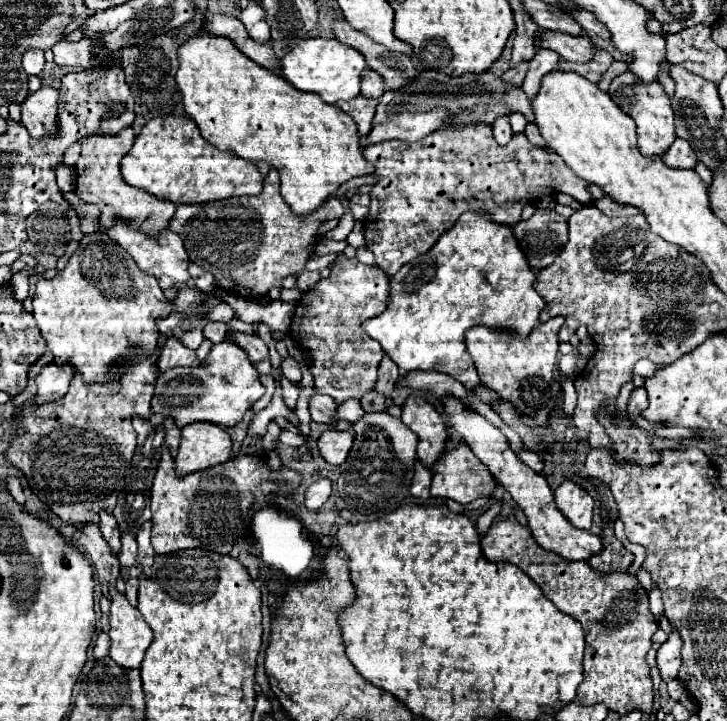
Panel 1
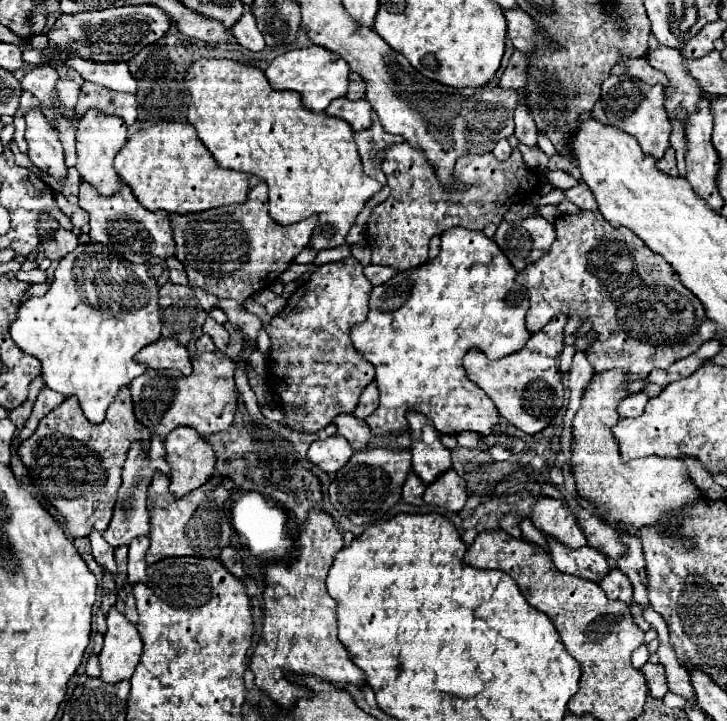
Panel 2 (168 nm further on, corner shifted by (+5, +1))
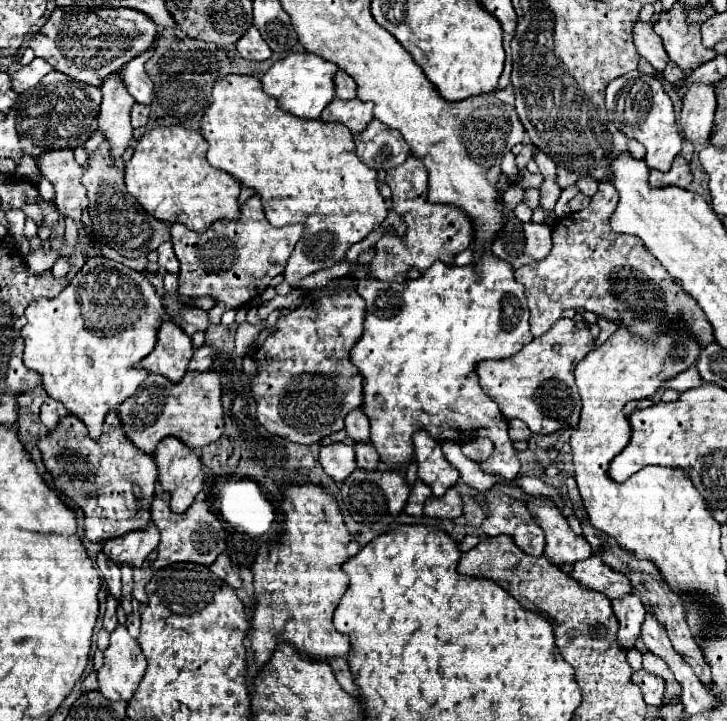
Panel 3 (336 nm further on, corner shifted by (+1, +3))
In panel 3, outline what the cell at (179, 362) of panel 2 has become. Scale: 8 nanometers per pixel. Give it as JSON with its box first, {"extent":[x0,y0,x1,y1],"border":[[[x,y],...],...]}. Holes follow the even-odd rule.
{"extent":[139,320,193,382],"border":[[[163,320],[157,328],[157,344],[153,352],[139,362],[141,368],[153,374],[161,374],[171,382],[179,382],[187,370],[187,364],[193,356],[191,338],[175,322]]]}

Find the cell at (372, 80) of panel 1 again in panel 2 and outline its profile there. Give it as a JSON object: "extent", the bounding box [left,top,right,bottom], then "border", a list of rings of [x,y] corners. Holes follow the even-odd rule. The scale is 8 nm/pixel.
{"extent":[347,74,365,100],"border":[[[351,74],[349,76],[349,92],[347,92],[347,98],[351,100],[359,100],[359,98],[365,98],[365,82],[359,74]]]}

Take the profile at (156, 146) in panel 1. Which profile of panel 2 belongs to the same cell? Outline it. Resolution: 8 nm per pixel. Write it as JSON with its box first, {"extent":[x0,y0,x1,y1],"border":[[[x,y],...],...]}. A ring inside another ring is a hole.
{"extent":[115,122,249,214],"border":[[[159,122],[137,130],[115,156],[115,170],[147,210],[165,210],[169,214],[203,212],[245,202],[249,194],[249,176],[221,168],[189,122]]]}

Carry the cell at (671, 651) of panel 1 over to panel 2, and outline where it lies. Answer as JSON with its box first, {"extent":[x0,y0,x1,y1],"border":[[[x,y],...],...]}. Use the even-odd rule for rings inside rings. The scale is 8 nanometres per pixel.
{"extent":[641,664,667,698],"border":[[[645,664],[641,668],[645,680],[647,680],[647,686],[649,686],[649,692],[653,698],[663,698],[665,692],[667,692],[667,680],[665,680],[665,666],[663,664]]]}

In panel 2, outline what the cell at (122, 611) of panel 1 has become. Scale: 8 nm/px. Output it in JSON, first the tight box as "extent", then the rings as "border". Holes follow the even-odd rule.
{"extent":[99,606,143,684],"border":[[[115,606],[107,614],[105,644],[99,654],[101,678],[109,684],[129,680],[139,664],[143,652],[143,640],[133,622],[125,618]]]}

